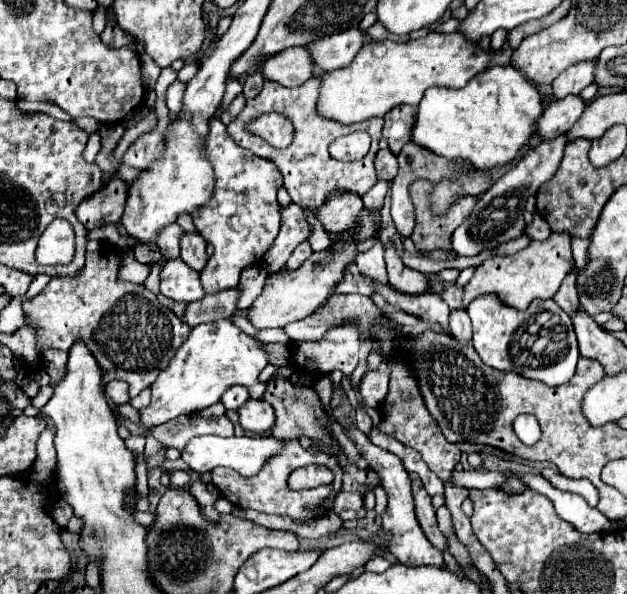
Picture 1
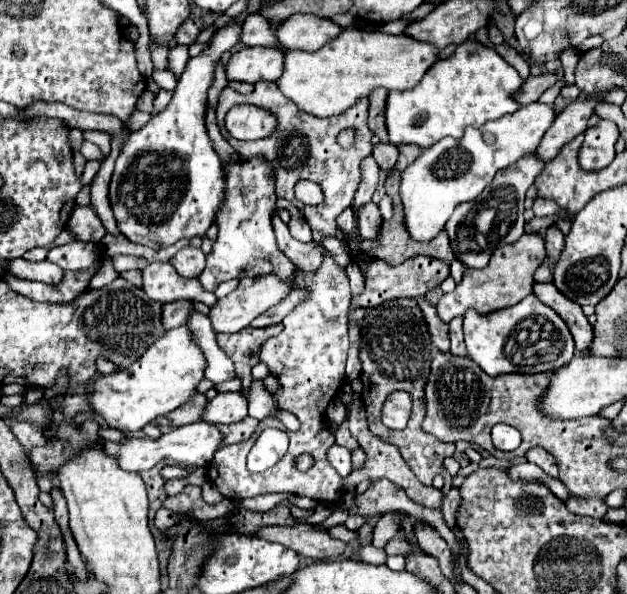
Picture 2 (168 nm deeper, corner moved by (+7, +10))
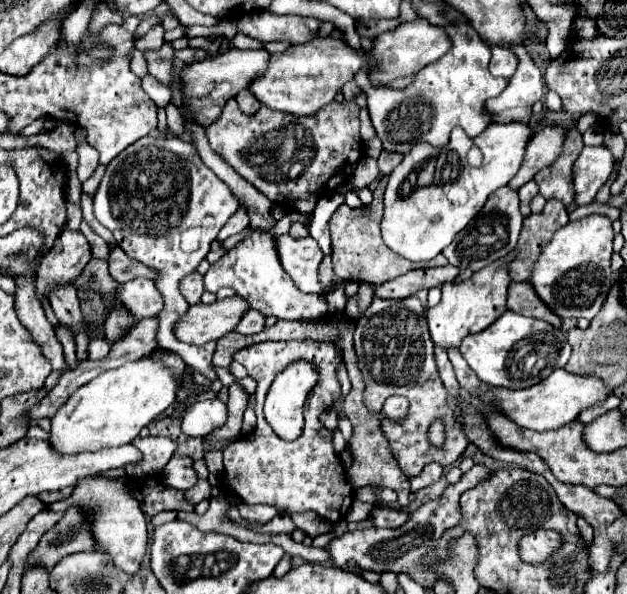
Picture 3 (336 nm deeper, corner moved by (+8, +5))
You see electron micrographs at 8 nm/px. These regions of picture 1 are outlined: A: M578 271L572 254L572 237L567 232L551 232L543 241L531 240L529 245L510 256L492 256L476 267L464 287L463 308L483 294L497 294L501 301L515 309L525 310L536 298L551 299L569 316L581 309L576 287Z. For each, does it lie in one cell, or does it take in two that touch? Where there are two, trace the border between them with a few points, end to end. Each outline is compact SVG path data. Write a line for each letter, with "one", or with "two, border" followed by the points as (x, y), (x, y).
A: two, border (575, 271), (562, 281), (553, 297)

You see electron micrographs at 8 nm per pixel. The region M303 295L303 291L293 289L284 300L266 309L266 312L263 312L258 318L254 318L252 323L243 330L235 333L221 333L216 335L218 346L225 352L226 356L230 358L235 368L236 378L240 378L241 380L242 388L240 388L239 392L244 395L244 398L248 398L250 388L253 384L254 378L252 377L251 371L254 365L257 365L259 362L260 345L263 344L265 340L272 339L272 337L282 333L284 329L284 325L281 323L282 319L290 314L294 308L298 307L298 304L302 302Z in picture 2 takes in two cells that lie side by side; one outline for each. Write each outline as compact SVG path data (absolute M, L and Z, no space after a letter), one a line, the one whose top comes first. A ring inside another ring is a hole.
M297 289L291 290L290 294L288 294L284 300L266 309L266 312L263 312L258 318L254 318L249 326L258 329L281 323L282 319L290 314L290 312L292 312L294 308L297 308L298 304L302 302L303 295L303 291Z
M282 323L262 328L251 328L246 326L243 330L235 333L221 333L216 335L218 346L230 358L235 368L236 378L240 378L242 388L240 394L248 398L254 378L251 371L259 362L260 345L265 340L272 339L282 333Z

